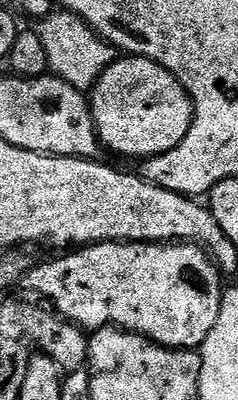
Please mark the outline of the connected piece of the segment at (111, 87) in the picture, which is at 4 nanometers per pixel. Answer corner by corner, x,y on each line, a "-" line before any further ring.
123,55
112,61
111,66
97,79
89,97
91,97
89,116
95,123
95,133
99,136
99,144
104,150
112,149
123,157
146,159
161,155
165,151
173,151
177,143
181,143
181,139
189,135
195,110
191,104
191,96
187,94
185,87
181,87
181,83
173,74
165,71
165,67
144,57

